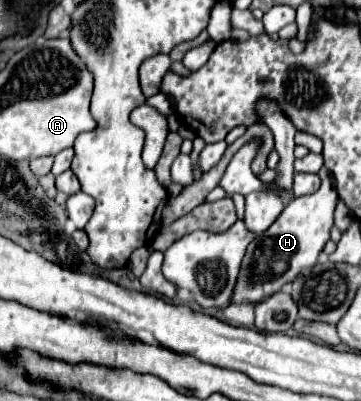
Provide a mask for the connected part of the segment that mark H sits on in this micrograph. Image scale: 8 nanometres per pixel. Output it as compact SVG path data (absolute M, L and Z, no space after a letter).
M323 166L319 170L321 188L315 194L295 198L285 206L281 216L265 230L265 234L257 236L249 246L241 262L241 272L231 296L233 304L249 302L259 304L265 298L273 296L283 288L283 284L293 282L305 268L315 266L317 256L321 254L325 242L329 240L329 230L333 226L333 210L337 202L337 192L331 180L329 170Z

